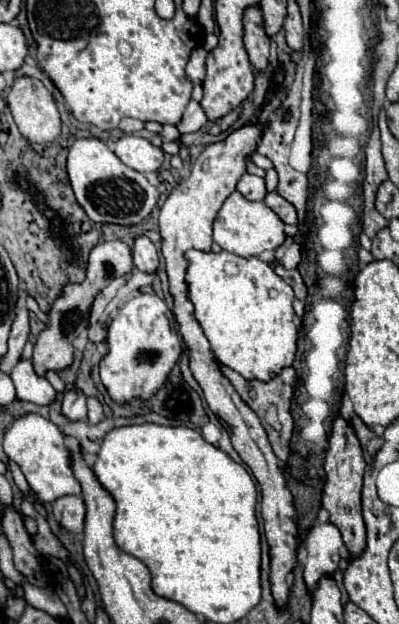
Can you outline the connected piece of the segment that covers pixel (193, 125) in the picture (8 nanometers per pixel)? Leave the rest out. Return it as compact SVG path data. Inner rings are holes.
M191 99L188 103L184 116L180 120L180 124L176 126L180 130L180 134L184 132L196 132L206 124L206 114L202 110L200 103Z

